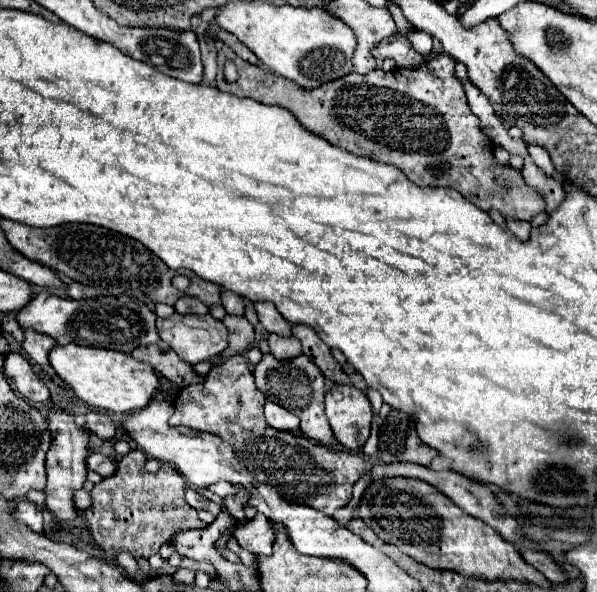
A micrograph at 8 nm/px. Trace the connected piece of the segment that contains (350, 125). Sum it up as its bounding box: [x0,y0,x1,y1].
[217,46,545,220]

